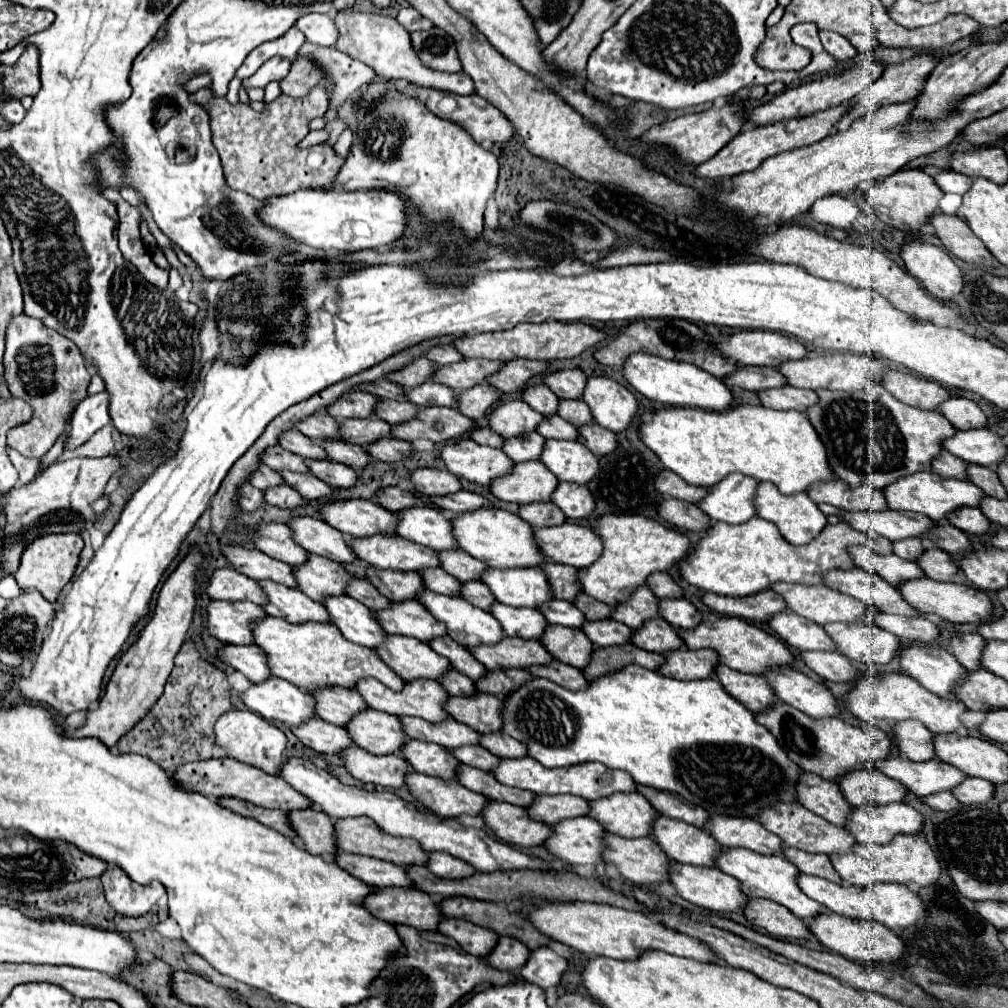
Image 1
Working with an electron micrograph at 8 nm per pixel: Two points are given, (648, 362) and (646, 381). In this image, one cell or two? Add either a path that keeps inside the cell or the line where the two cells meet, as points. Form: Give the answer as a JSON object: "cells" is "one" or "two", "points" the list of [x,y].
{"cells":"one","points":[[650,373]]}

